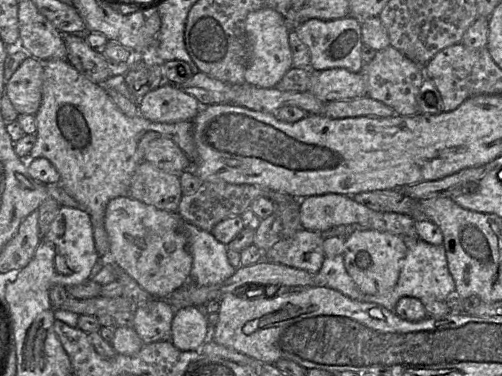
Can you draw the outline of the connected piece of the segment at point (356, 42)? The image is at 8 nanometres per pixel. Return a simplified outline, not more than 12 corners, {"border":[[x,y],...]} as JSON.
{"border":[[309,19],[294,30],[312,71],[362,70],[360,20]]}

